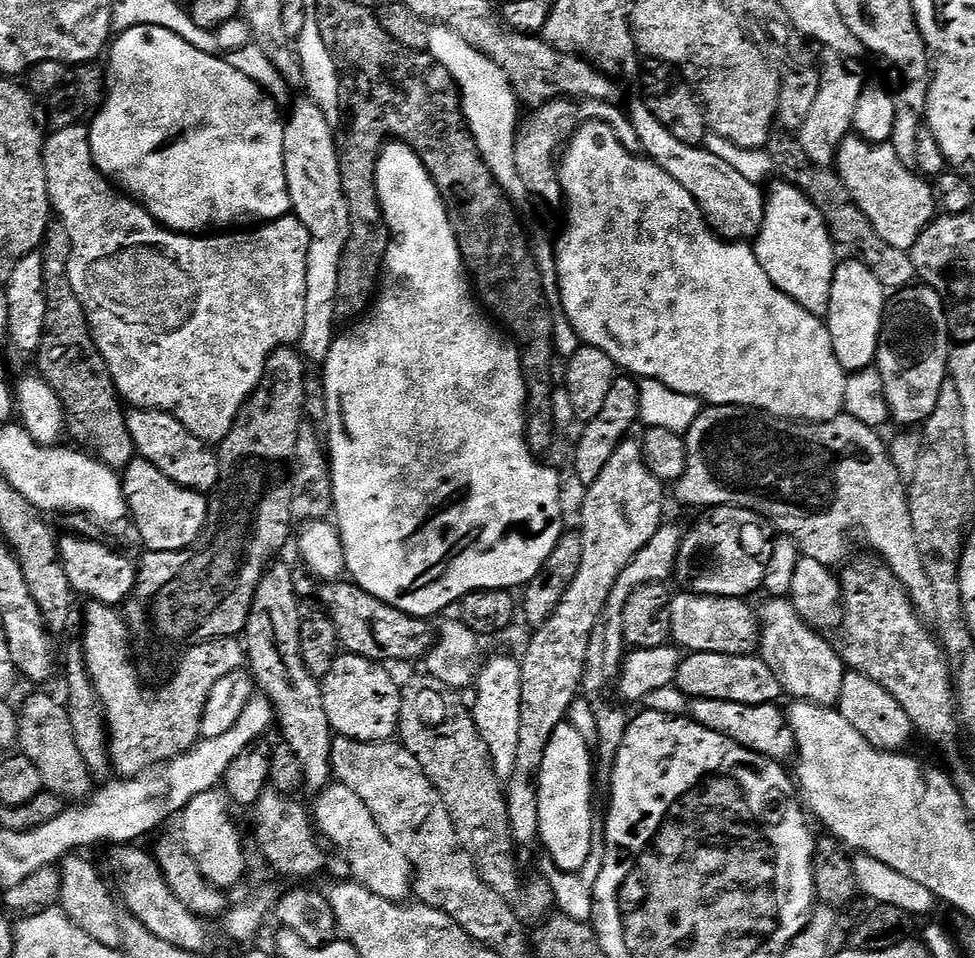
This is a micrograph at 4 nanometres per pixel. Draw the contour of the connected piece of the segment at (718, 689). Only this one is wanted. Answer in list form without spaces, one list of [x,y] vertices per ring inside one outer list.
[[[690,652],[681,659],[676,675],[676,689],[692,700],[698,698],[718,698],[722,702],[742,702],[750,706],[776,704],[785,690],[774,678],[774,670],[766,666],[763,658],[756,654],[710,654]]]

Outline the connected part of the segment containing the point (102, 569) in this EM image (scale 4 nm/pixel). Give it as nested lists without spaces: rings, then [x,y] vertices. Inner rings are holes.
[[[75,534],[61,535],[56,549],[62,570],[66,572],[66,578],[70,578],[70,586],[77,597],[85,596],[85,601],[98,604],[123,605],[136,581],[136,564],[96,539]]]

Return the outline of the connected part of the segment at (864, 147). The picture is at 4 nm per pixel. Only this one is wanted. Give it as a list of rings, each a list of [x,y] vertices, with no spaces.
[[[849,134],[838,146],[834,171],[850,190],[854,202],[866,214],[870,226],[878,230],[882,242],[890,242],[894,250],[911,253],[914,242],[936,219],[938,209],[932,185],[925,177],[907,168],[894,154],[892,143],[872,144],[861,136]]]

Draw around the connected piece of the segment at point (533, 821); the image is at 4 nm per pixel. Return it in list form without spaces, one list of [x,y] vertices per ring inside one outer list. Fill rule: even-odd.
[[[632,438],[625,439],[618,445],[614,454],[610,454],[610,462],[593,484],[587,485],[584,496],[584,509],[580,512],[578,531],[582,538],[582,562],[578,566],[578,574],[574,574],[574,582],[562,594],[562,602],[558,602],[558,610],[545,624],[539,625],[532,636],[532,641],[524,648],[524,656],[520,661],[520,709],[518,710],[518,730],[516,731],[516,749],[514,750],[514,770],[506,777],[503,785],[504,801],[508,807],[508,825],[512,838],[517,845],[536,844],[540,827],[538,826],[538,790],[536,777],[540,775],[542,754],[546,754],[546,742],[550,742],[550,734],[558,730],[558,726],[569,719],[571,704],[578,699],[583,682],[583,667],[586,666],[586,646],[589,645],[590,630],[594,630],[594,622],[598,622],[598,614],[602,614],[602,606],[606,606],[606,598],[610,598],[610,590],[614,590],[614,582],[618,582],[618,574],[626,570],[626,566],[654,538],[660,528],[664,516],[665,485],[644,464],[644,455],[639,443]]]

